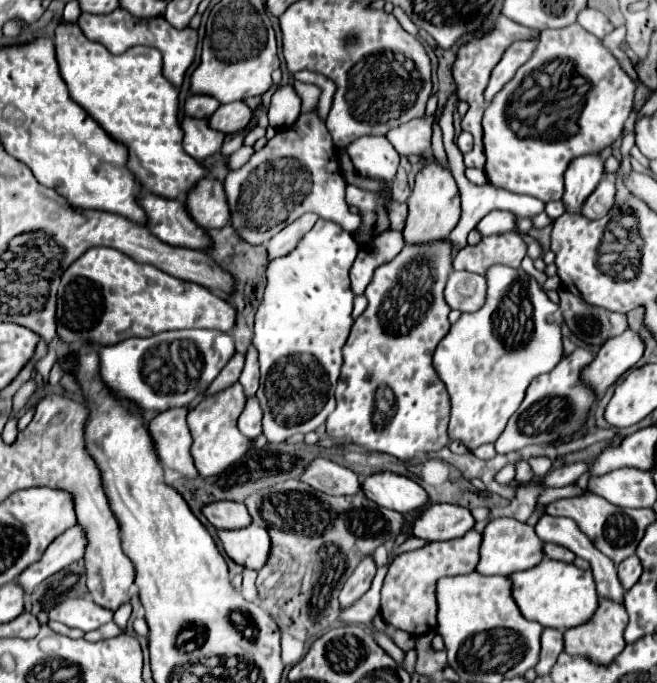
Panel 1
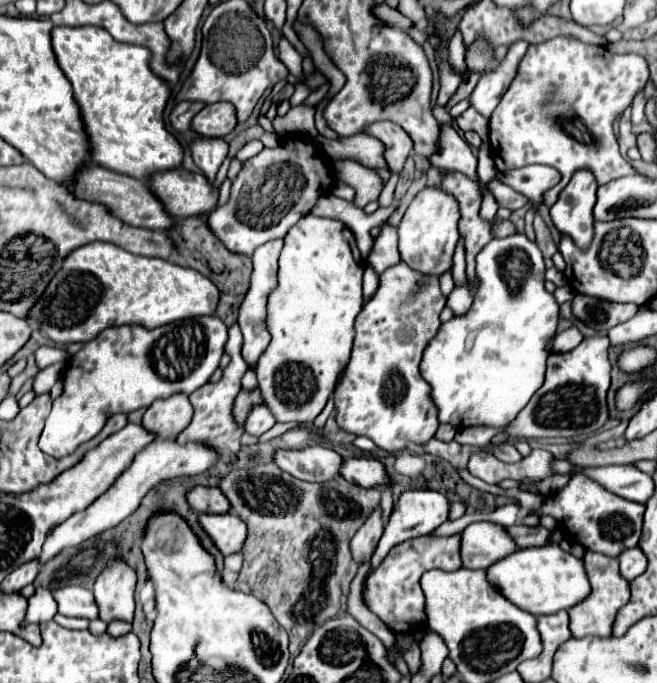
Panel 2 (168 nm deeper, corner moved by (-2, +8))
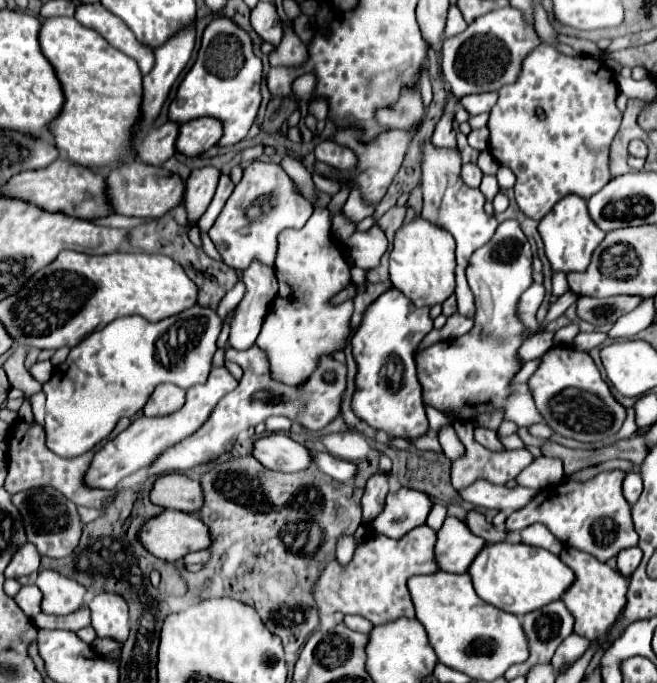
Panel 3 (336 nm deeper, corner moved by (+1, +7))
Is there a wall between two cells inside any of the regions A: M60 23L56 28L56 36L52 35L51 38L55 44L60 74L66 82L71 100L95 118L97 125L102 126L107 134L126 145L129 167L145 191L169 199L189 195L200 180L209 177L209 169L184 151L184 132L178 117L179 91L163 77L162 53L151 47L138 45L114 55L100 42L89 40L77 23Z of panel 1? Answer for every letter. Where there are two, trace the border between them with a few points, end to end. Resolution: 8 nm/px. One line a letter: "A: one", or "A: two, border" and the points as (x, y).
A: one

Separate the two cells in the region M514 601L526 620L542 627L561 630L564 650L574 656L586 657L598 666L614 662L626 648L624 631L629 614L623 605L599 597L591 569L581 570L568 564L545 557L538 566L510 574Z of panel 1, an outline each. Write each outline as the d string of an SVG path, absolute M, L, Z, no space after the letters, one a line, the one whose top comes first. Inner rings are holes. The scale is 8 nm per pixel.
M545 557L538 566L510 574L514 601L526 620L542 627L565 630L590 622L598 610L599 594L591 569L581 570L575 564L568 564Z
M599 597L599 599L598 610L596 610L590 622L564 631L563 652L574 656L586 657L590 662L603 667L614 662L616 657L626 648L627 643L624 641L624 631L629 621L629 614L626 612L623 605L607 601L602 597Z

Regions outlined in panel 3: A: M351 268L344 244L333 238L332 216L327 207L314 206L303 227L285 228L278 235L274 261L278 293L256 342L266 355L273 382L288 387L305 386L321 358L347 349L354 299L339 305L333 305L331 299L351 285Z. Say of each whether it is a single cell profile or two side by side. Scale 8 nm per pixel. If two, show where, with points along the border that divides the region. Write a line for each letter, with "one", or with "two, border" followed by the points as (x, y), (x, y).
A: one

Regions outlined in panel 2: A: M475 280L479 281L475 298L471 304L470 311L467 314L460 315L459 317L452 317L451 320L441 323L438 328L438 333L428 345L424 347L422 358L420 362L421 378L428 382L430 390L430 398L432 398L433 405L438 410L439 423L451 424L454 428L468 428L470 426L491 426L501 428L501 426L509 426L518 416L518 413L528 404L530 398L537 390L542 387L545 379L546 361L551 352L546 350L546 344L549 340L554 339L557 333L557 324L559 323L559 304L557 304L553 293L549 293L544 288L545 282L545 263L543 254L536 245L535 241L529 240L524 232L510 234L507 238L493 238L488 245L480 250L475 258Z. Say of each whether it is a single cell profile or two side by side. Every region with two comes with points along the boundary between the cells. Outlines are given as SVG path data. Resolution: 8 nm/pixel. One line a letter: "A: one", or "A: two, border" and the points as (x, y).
A: one

